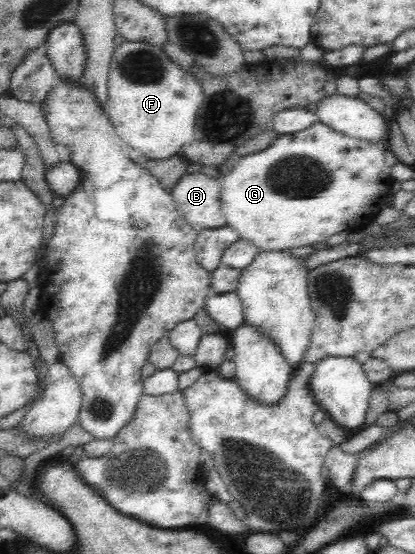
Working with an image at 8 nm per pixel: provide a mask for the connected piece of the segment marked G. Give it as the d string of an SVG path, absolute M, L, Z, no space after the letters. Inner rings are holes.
M319 121L303 132L283 134L273 140L269 148L235 162L233 170L219 179L219 204L226 225L238 234L239 239L248 240L260 252L267 252L314 246L327 241L333 234L354 230L360 222L367 224L392 194L391 168L383 159L386 148L387 145L381 143L344 136Z

